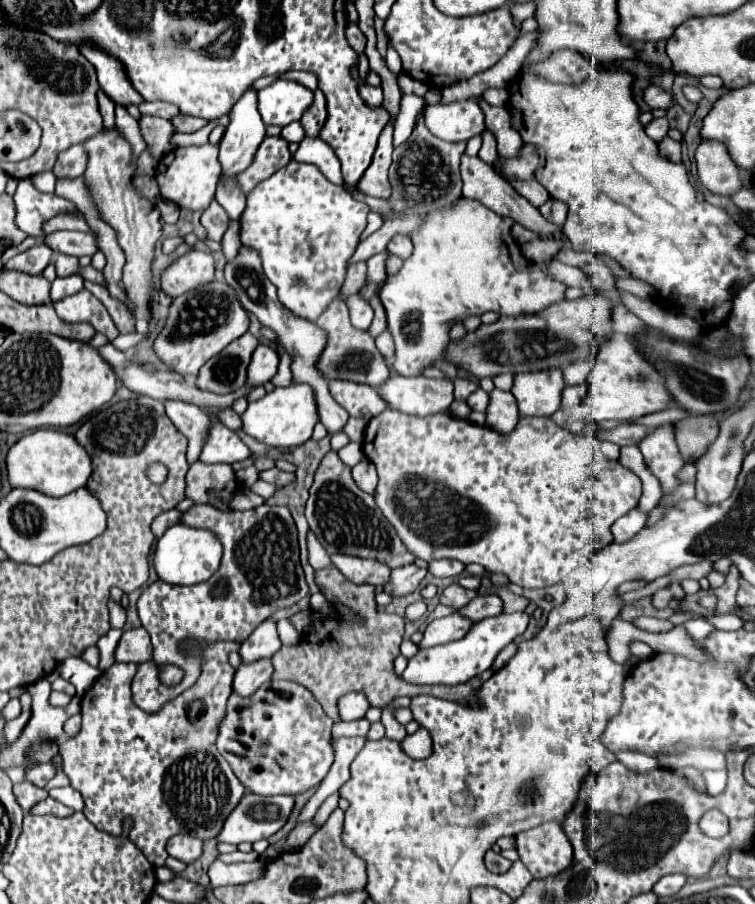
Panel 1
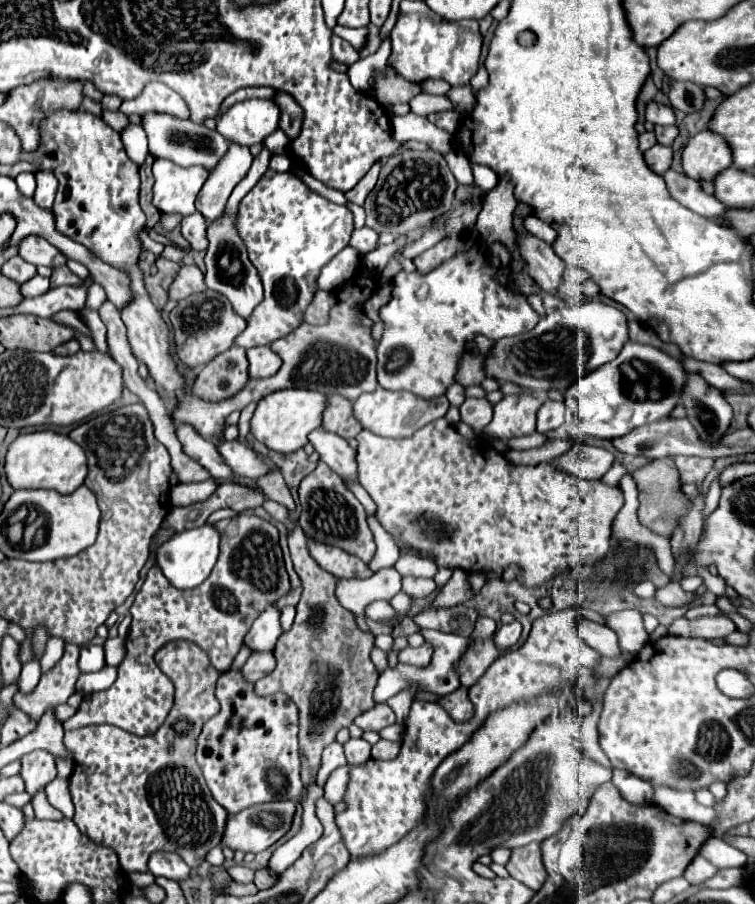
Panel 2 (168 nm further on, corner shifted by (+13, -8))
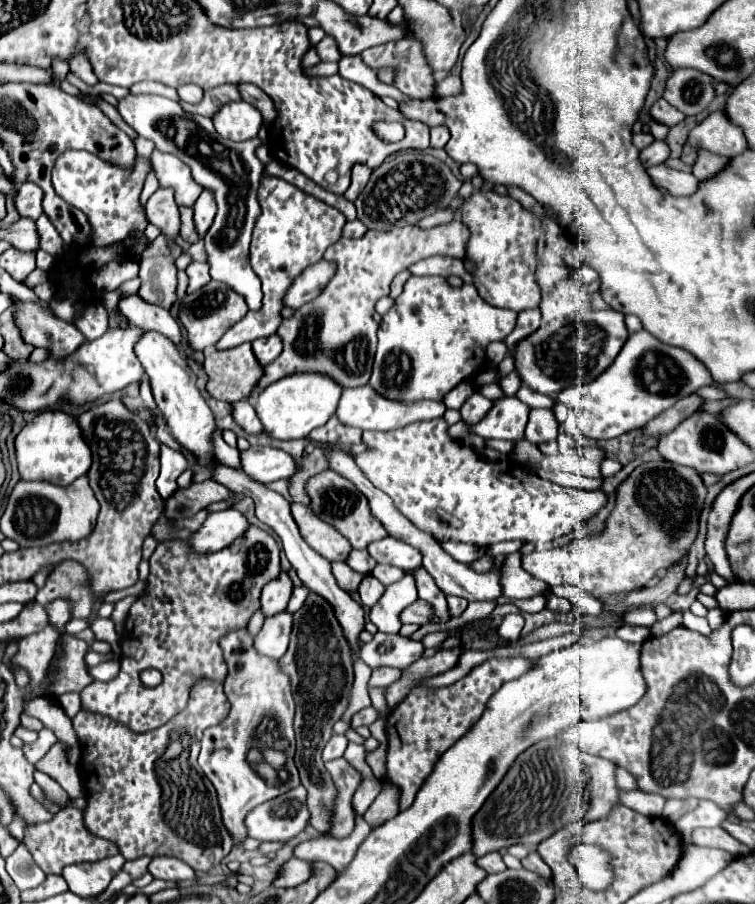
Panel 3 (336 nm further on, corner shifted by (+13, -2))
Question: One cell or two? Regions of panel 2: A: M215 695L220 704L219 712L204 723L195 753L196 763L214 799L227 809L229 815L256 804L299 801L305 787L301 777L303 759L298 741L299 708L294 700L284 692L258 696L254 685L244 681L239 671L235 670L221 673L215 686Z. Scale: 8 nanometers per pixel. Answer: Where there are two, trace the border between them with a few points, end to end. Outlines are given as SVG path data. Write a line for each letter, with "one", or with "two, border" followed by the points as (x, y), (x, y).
A: one

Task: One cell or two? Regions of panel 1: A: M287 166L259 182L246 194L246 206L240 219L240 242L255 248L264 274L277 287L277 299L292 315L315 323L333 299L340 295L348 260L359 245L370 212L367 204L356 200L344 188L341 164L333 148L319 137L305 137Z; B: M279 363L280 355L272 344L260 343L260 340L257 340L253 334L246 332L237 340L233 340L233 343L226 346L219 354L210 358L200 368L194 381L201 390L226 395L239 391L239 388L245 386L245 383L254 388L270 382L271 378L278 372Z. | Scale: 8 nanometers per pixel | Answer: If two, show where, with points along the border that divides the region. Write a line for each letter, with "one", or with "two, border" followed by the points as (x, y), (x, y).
A: two, border (293, 159), (312, 163), (330, 181), (343, 185)
B: two, border (259, 342), (253, 350), (248, 363), (246, 382)

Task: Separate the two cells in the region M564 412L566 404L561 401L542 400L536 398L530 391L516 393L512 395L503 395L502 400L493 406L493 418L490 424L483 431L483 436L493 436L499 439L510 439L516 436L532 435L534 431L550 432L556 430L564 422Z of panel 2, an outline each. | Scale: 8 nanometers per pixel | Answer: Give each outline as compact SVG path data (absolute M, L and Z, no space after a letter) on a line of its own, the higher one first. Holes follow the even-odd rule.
M530 391L503 395L493 406L493 418L483 431L483 436L510 439L516 436L532 435L536 431L537 412L543 404Z
M546 398L537 412L536 431L544 434L550 430L556 430L564 422L564 412L566 412L564 402Z

